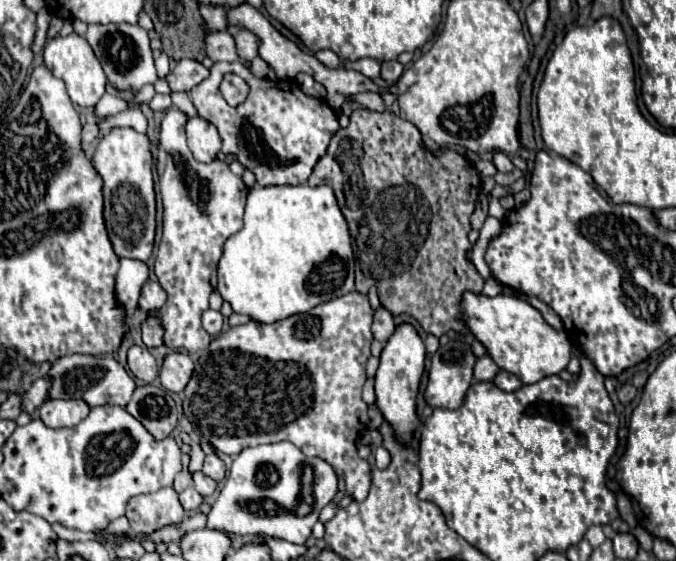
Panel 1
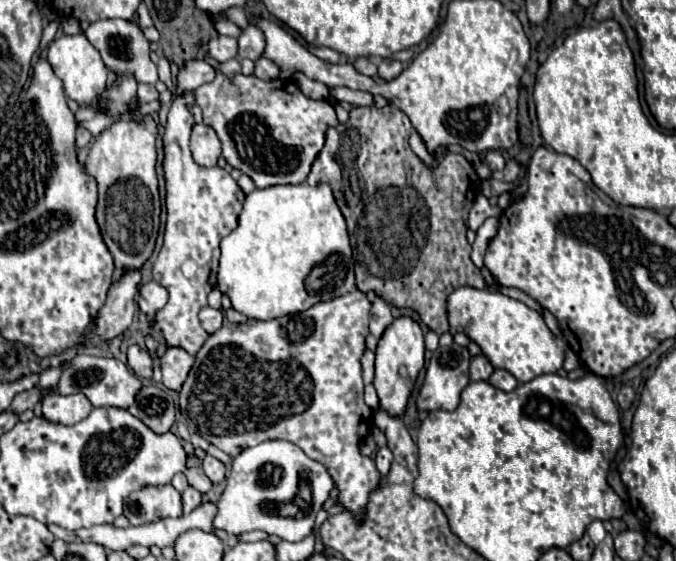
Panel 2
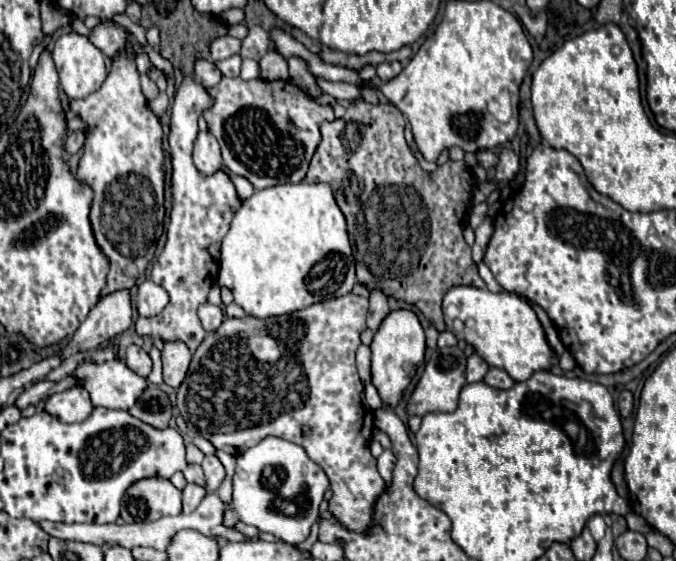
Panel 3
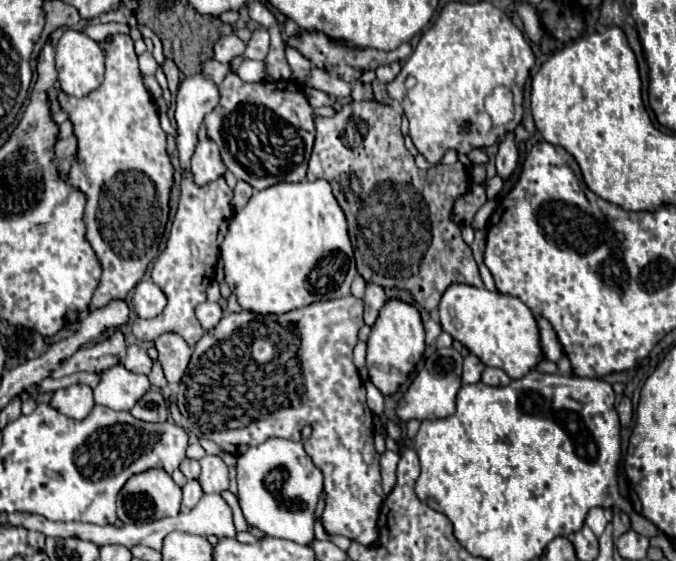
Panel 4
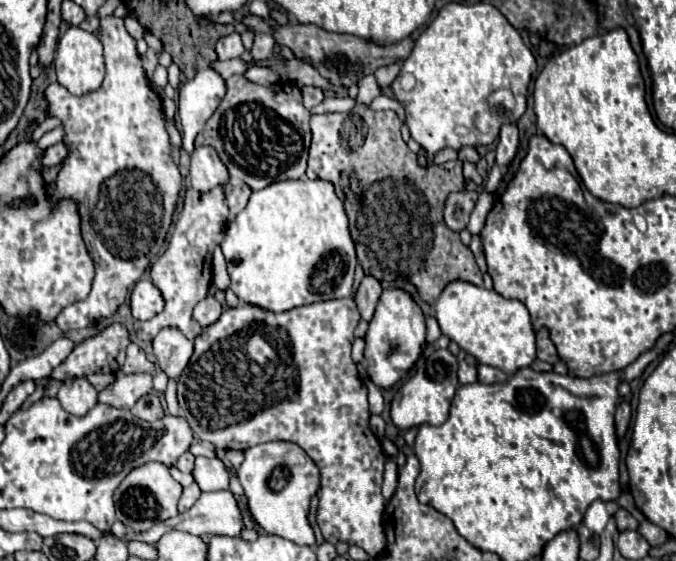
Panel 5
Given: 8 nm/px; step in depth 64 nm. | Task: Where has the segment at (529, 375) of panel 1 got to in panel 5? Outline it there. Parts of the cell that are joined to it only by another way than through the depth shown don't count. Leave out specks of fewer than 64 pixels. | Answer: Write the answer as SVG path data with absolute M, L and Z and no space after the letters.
M454 280L438 296L434 310L442 334L454 340L480 364L500 368L512 376L520 368L530 366L536 358L536 334L530 324L530 314L520 300L504 300L494 290Z

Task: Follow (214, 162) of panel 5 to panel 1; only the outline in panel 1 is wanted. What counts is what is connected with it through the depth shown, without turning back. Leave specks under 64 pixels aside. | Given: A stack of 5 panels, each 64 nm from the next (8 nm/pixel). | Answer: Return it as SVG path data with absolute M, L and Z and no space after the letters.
M200 116L190 118L186 124L186 134L188 134L188 146L196 156L196 160L212 162L220 152L220 136L216 128L204 118Z

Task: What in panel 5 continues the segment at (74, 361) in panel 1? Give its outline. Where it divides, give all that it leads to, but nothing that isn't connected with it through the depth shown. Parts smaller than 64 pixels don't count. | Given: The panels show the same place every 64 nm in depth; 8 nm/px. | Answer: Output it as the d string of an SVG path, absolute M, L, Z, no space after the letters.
M116 372L116 382L98 394L98 402L104 402L116 408L132 408L136 400L140 400L148 392L152 392L152 374Z

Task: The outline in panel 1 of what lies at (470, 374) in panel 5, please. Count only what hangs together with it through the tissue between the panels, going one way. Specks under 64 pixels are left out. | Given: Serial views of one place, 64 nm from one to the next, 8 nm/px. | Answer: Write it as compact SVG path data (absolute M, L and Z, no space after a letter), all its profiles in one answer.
M482 356L474 364L474 380L492 380L498 372L498 366L490 356Z

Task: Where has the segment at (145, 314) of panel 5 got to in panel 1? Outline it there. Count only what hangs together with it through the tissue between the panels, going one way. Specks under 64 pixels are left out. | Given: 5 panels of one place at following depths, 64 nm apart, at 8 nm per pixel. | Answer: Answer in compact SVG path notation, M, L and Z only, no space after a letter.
M146 282L140 292L140 308L144 312L160 310L166 304L166 292L158 282Z

